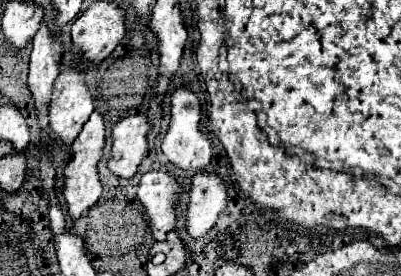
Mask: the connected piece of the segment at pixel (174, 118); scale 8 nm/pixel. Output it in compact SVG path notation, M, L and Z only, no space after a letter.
M178 87L172 93L172 111L170 111L170 125L168 125L168 133L162 141L162 153L166 155L166 159L170 163L174 163L176 167L184 169L184 171L204 171L208 169L210 161L212 161L212 149L210 143L206 139L206 135L200 131L200 101L198 97L190 91L190 87Z

